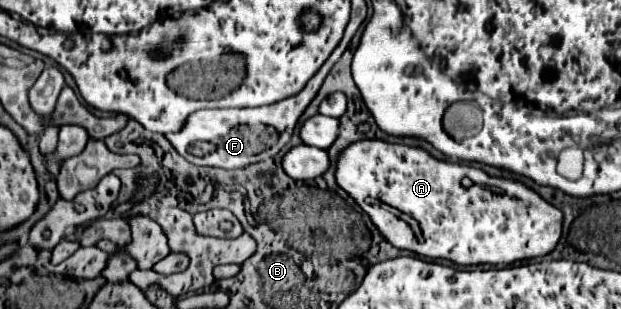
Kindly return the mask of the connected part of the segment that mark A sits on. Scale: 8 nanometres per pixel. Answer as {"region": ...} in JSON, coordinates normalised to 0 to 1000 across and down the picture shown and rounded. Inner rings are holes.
{"region":[[[614,450],[565,463],[543,508],[539,586],[565,644],[572,644],[572,657],[594,696],[614,767],[633,799],[655,806],[691,838],[720,838],[746,864],[778,854],[815,864],[834,845],[857,845],[862,832],[887,819],[907,748],[907,689],[842,592],[791,573],[758,534],[707,521],[684,482],[649,463],[623,463]],[[746,573],[765,586],[765,605],[742,605]],[[768,599],[804,605],[807,625],[791,625]],[[752,638],[758,638],[758,663],[749,657]],[[588,644],[601,644],[610,663],[591,663]],[[623,670],[662,696],[675,722],[684,780],[671,786],[665,754],[649,735],[652,722],[646,722],[646,709],[639,709]]]}

